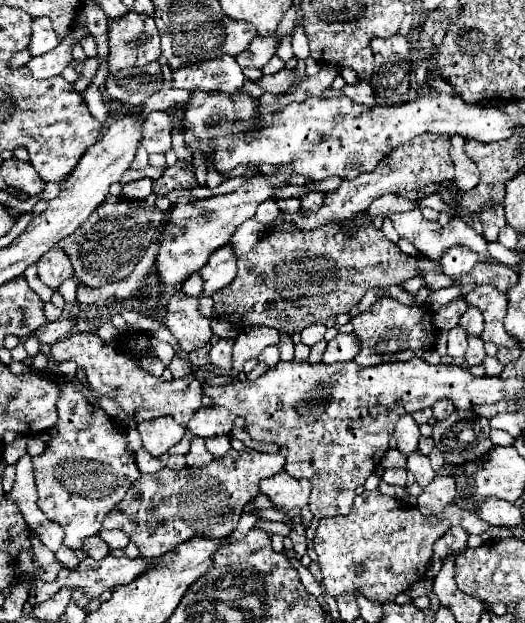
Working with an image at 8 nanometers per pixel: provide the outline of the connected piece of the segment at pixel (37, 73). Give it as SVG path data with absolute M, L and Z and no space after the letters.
M77 25L71 29L71 33L57 45L57 49L45 53L45 55L39 55L39 57L33 57L27 67L31 71L31 75L35 79L49 79L49 77L57 77L61 75L61 71L69 65L71 61L71 53L73 53L73 47L77 43L81 43L83 37L91 35L89 29L85 25Z

